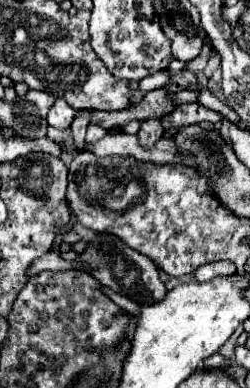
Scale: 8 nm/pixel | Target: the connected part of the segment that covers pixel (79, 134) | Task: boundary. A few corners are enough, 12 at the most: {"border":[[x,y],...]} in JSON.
{"border":[[84,111],[71,125],[76,150],[85,144],[91,115]]}

